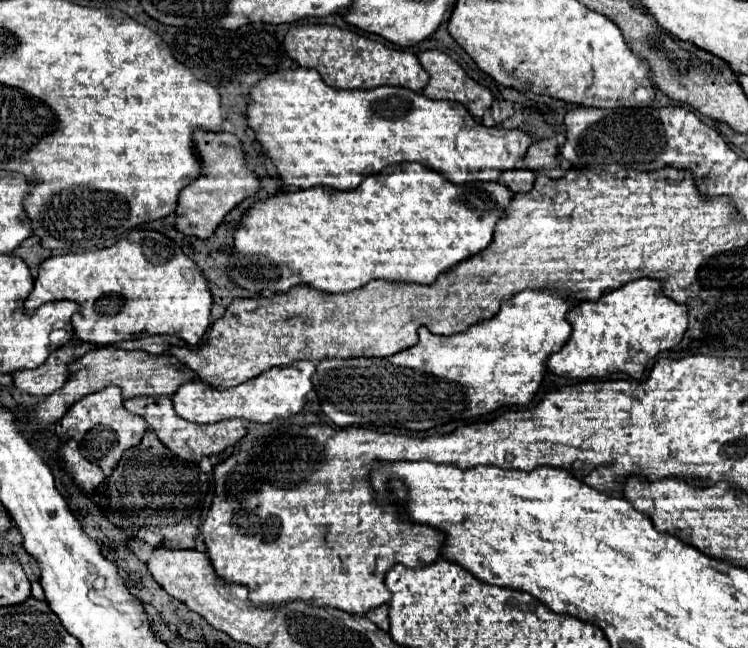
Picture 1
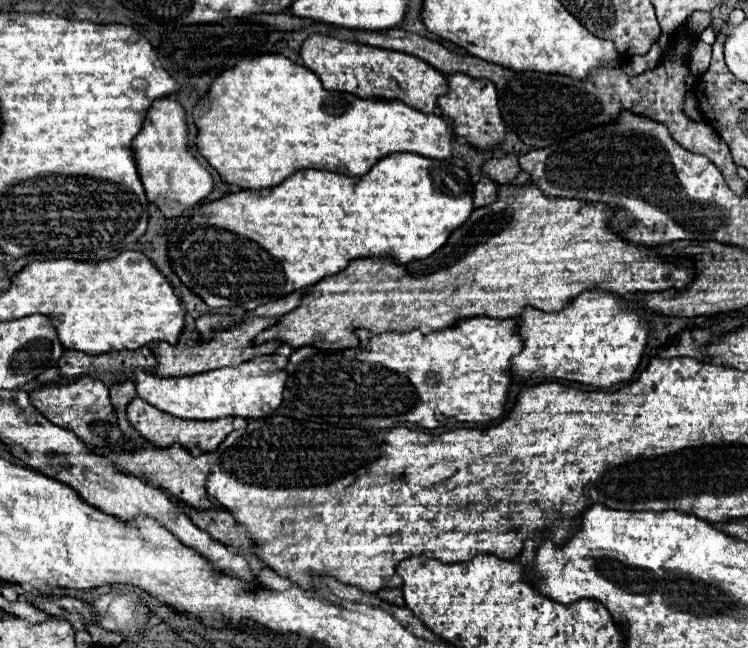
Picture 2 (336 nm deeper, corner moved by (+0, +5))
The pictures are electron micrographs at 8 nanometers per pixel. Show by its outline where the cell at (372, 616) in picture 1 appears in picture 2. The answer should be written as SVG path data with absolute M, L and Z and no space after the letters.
M380 589L378 597L384 599L384 601L388 601L388 603L392 603L392 605L398 605L398 607L404 605L404 597L402 597L400 589Z

